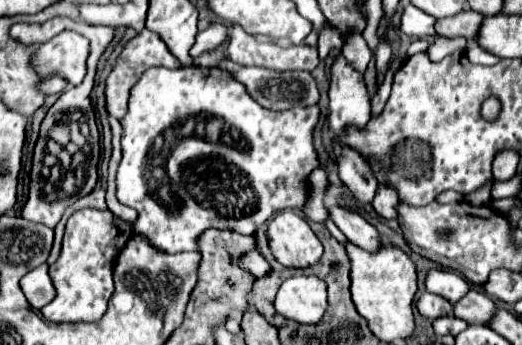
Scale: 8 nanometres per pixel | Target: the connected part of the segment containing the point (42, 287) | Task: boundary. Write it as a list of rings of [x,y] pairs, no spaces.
[[[42,264],[42,266],[30,270],[20,280],[20,286],[22,286],[22,292],[28,298],[30,306],[36,308],[36,310],[40,310],[48,302],[52,302],[54,296],[56,296],[54,282],[52,282],[52,278],[48,274],[48,264]]]

